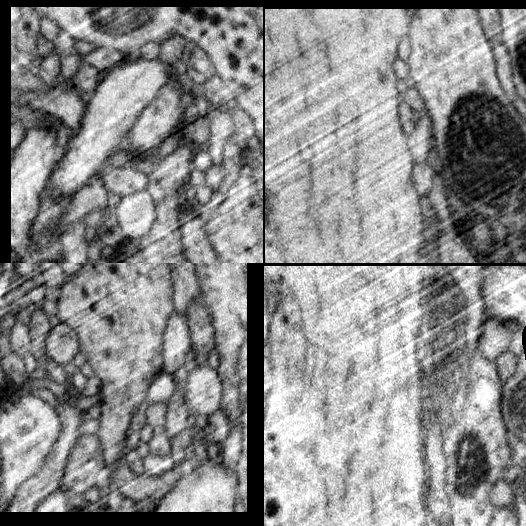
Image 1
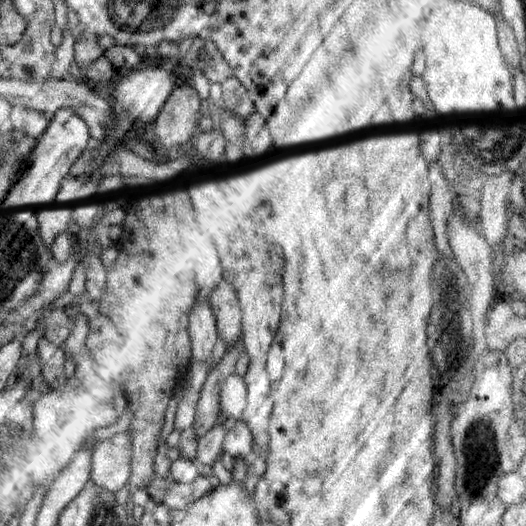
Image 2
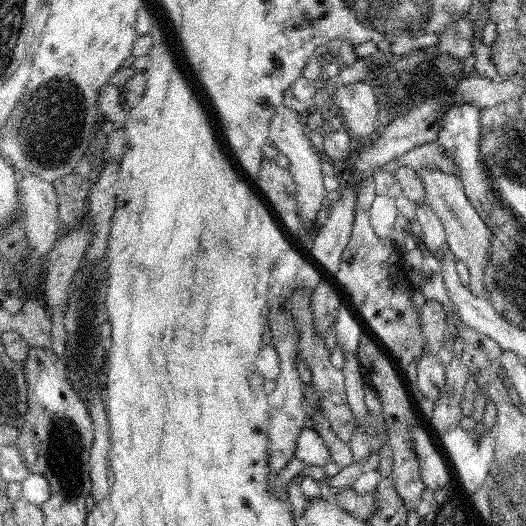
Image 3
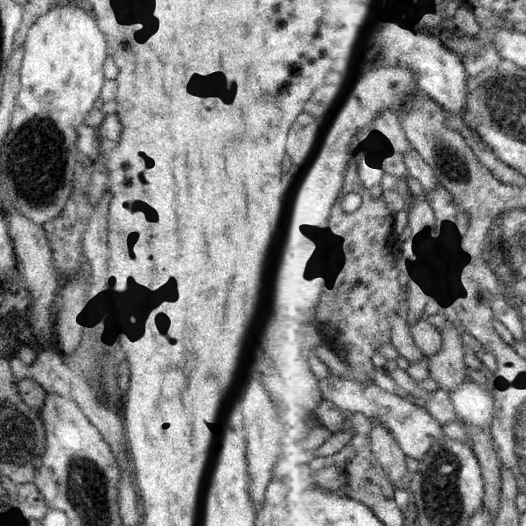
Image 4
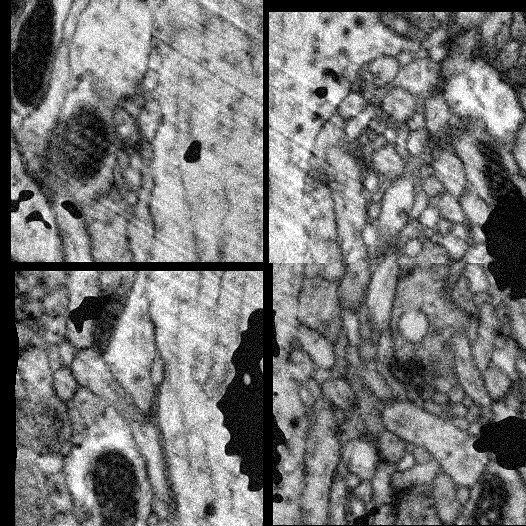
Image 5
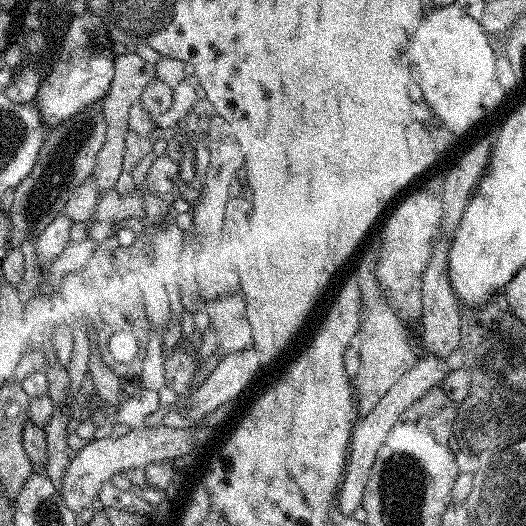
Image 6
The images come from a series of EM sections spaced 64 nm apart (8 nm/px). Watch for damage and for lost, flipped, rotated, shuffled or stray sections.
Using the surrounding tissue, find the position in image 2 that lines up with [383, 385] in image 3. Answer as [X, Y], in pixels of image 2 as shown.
[167, 378]

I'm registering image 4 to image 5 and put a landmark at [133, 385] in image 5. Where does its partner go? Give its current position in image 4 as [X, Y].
[100, 390]

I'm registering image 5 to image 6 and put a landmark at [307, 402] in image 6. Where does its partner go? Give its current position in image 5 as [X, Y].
[202, 412]

